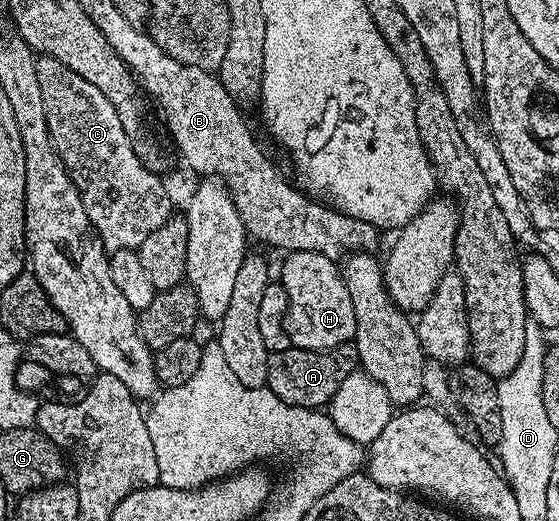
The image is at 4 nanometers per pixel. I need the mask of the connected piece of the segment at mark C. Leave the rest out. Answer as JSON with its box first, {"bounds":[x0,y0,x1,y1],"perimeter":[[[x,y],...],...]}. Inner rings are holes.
{"bounds":[36,55,172,253],"perimeter":[[[39,55],[36,59],[36,74],[40,78],[40,94],[44,98],[44,106],[50,123],[50,137],[54,139],[54,148],[70,171],[72,182],[84,202],[84,210],[90,219],[90,226],[102,239],[107,253],[119,252],[125,248],[137,250],[152,234],[152,230],[160,230],[164,222],[172,215],[170,209],[170,192],[162,185],[163,177],[146,167],[143,157],[134,153],[134,144],[130,141],[131,133],[122,125],[112,102],[104,98],[92,82],[87,82],[76,74],[76,70],[68,70],[64,62],[56,62],[56,58]]]}

